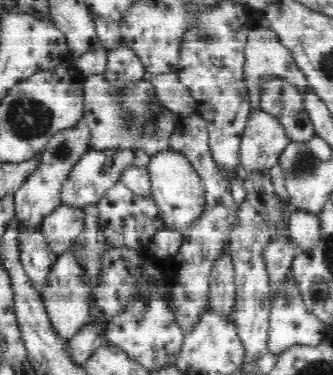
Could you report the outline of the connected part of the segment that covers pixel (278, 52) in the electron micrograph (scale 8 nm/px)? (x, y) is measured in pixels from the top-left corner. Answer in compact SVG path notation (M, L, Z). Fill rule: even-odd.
M253 27L248 34L248 41L246 42L244 53L245 80L247 80L247 88L249 89L248 95L252 111L260 109L260 92L262 91L262 82L264 80L279 78L283 80L283 82L289 82L289 84L293 84L293 86L301 92L301 96L303 96L310 89L307 77L298 69L293 55L281 44L281 42L279 42L277 35L274 34L271 27Z

